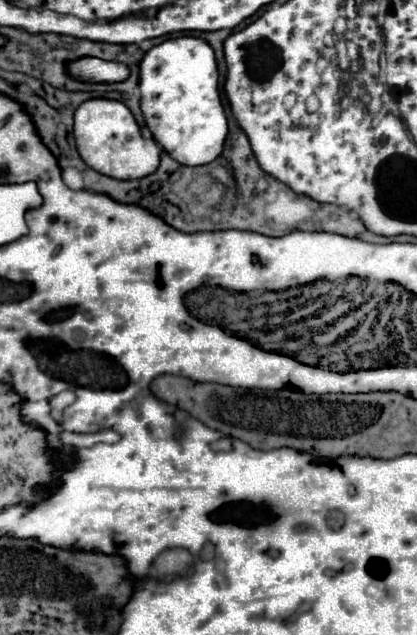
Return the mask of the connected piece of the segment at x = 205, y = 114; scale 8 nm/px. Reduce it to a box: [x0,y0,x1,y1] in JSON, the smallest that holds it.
[140,37,228,165]

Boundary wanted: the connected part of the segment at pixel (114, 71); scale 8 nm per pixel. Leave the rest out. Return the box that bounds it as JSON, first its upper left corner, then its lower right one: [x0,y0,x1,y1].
[72,59,128,83]

